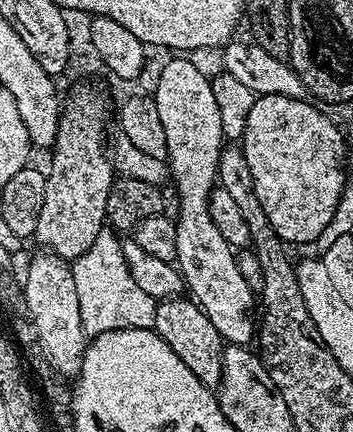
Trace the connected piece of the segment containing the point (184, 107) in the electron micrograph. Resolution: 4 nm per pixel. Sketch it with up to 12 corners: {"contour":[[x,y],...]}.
{"contour":[[184,56],[152,95],[178,194],[176,266],[223,341],[256,334],[255,289],[211,218],[226,139]]}

